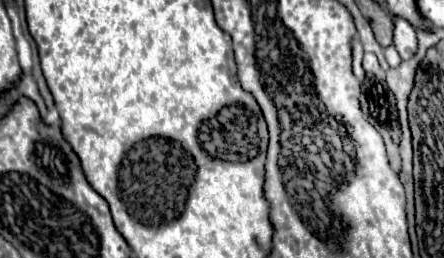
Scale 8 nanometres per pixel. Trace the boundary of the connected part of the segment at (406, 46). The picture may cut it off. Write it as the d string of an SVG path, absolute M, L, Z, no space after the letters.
M394 16L394 46L400 54L400 58L410 58L416 52L416 32L414 26L404 20Z

